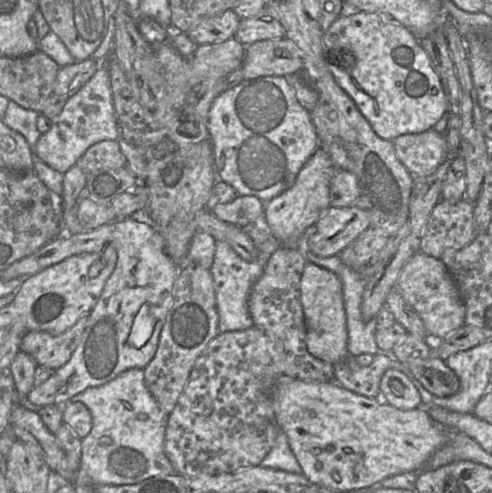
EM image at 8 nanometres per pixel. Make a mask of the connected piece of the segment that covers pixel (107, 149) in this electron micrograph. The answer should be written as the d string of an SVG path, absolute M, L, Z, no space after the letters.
M104 140L90 146L76 164L86 174L100 169L118 169L126 166L117 140Z

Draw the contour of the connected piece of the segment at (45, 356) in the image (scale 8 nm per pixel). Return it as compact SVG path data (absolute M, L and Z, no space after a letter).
M88 315L60 335L53 336L44 331L31 331L23 337L20 351L28 354L40 367L57 370L64 366L79 345L85 331Z

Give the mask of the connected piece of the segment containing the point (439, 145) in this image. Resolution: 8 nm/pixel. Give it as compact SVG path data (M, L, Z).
M434 129L393 140L398 160L414 177L429 176L446 158L446 141Z

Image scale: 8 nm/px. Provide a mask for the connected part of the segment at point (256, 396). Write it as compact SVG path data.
M255 326L246 330L219 333L214 339L212 339L196 359L185 388L179 396L174 409L168 415L164 451L175 472L188 477L197 477L203 474L218 475L235 472L246 467L260 466L262 460L272 449L279 434L279 427L276 423L271 395L275 382L281 375L283 375L284 369L285 354L282 343L279 340L270 339L264 331Z

